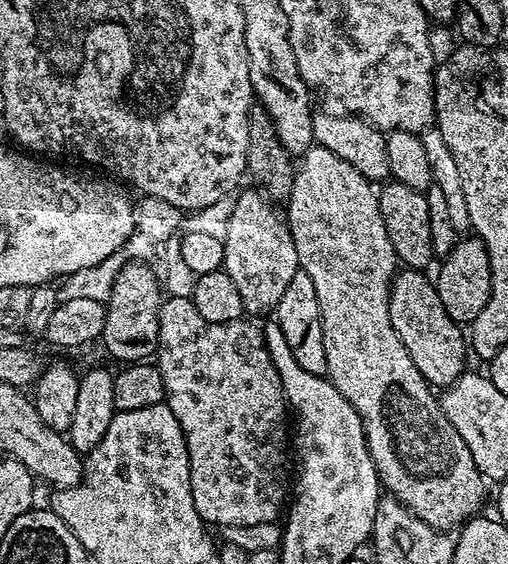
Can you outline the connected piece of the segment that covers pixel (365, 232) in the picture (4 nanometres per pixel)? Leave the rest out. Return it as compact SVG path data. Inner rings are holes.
M314 146L300 157L293 174L293 189L287 201L287 223L295 238L295 254L299 254L300 271L311 274L315 295L319 297L319 314L323 322L323 350L327 350L327 379L355 406L365 427L367 450L375 462L377 478L388 495L414 512L427 526L441 532L457 530L465 521L482 511L487 481L471 458L467 442L447 422L441 401L434 389L419 374L419 366L411 362L403 338L391 322L389 292L399 261L387 238L387 226L379 210L374 185L351 162L343 162L339 154Z

